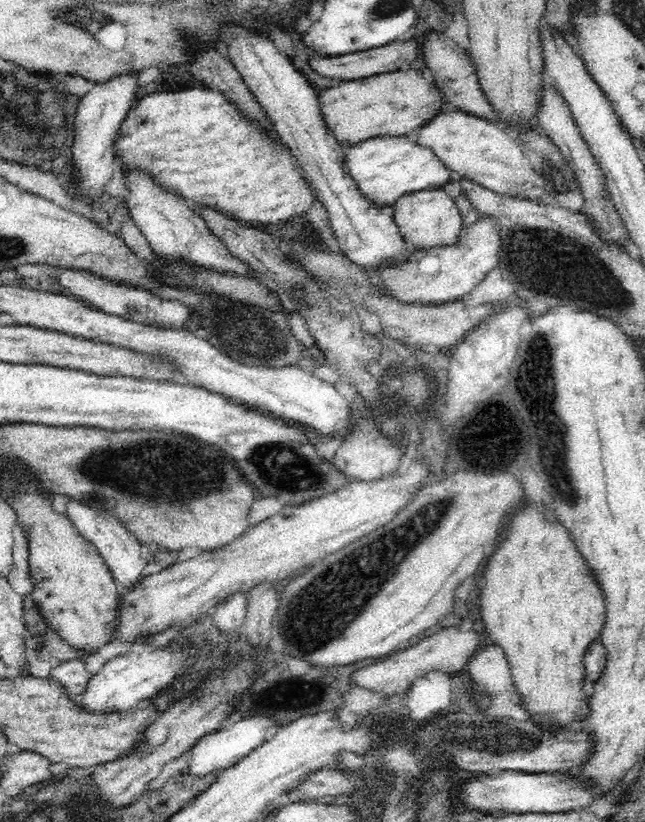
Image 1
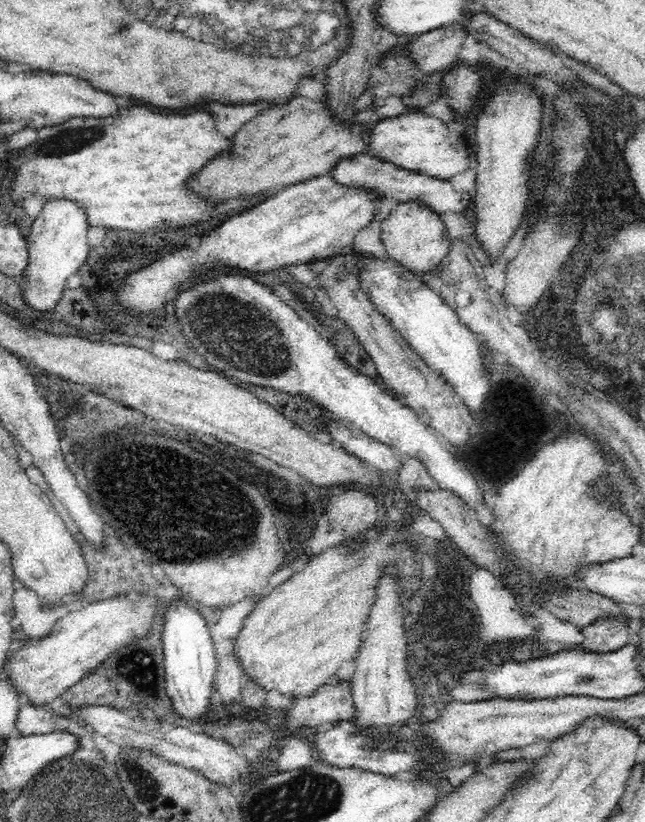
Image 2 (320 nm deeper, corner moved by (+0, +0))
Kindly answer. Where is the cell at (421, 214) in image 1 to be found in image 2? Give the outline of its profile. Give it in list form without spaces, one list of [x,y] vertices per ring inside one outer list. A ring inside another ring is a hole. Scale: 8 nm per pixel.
[[[422,200],[400,203],[387,218],[380,223],[381,241],[388,256],[396,259],[406,270],[434,270],[444,260],[450,250],[453,238],[446,231],[441,214],[434,212]]]

